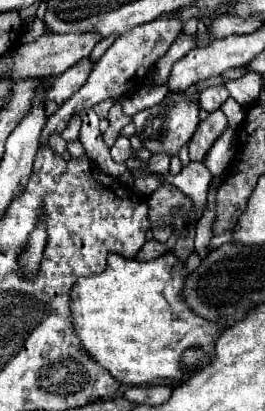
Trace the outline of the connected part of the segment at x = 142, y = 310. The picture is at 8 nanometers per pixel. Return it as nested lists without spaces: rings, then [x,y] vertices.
[[[112,252],[102,274],[78,278],[74,284],[70,292],[72,328],[90,358],[122,386],[140,386],[160,378],[180,382],[182,368],[178,362],[190,346],[204,350],[202,364],[212,358],[214,342],[224,326],[198,318],[182,302],[184,278],[186,268],[174,256],[138,262]]]

